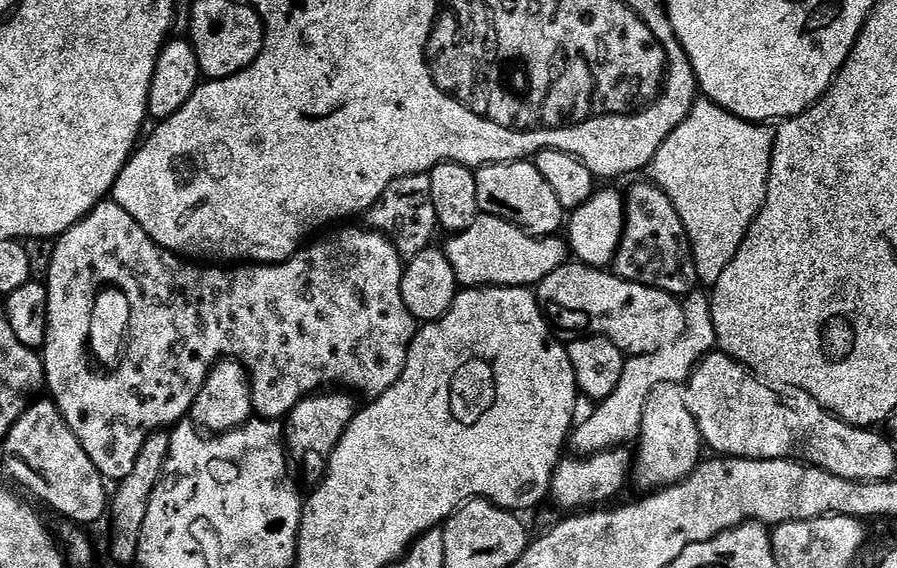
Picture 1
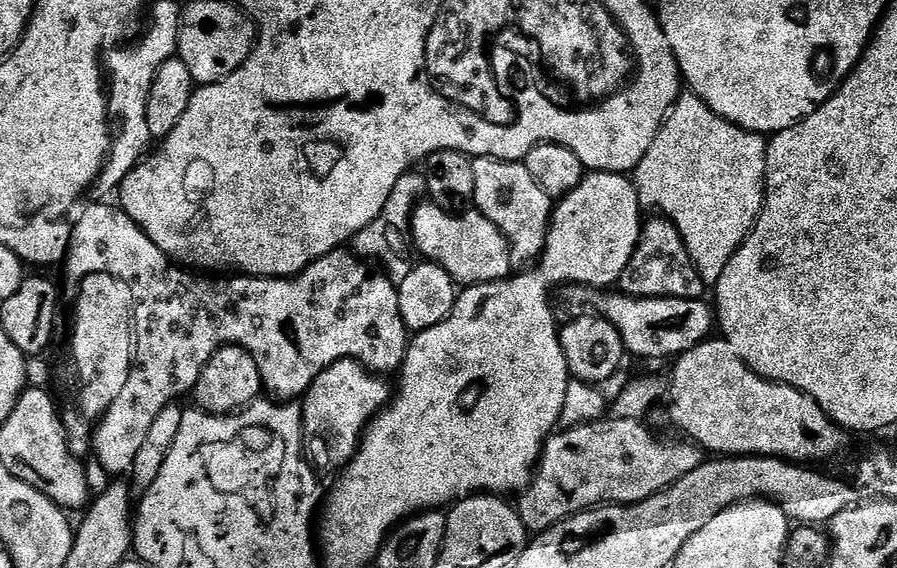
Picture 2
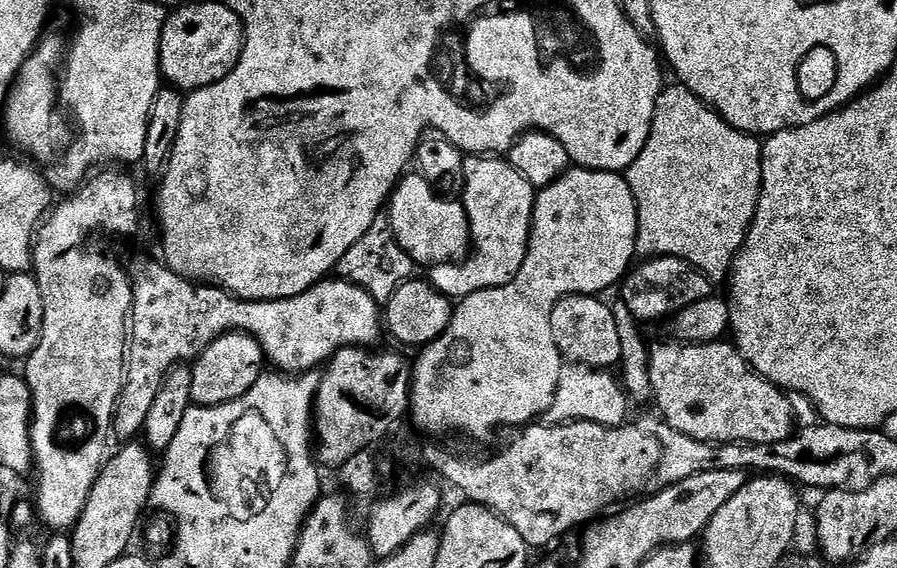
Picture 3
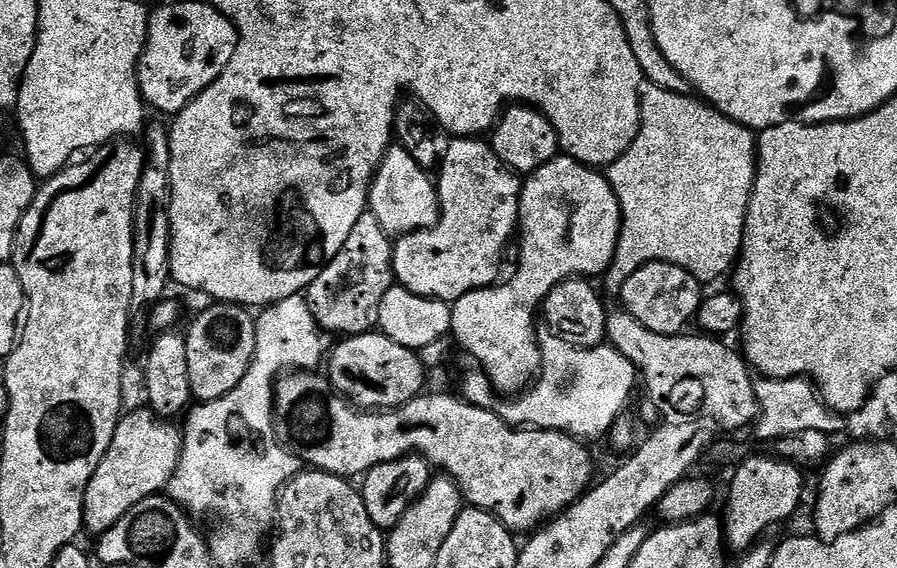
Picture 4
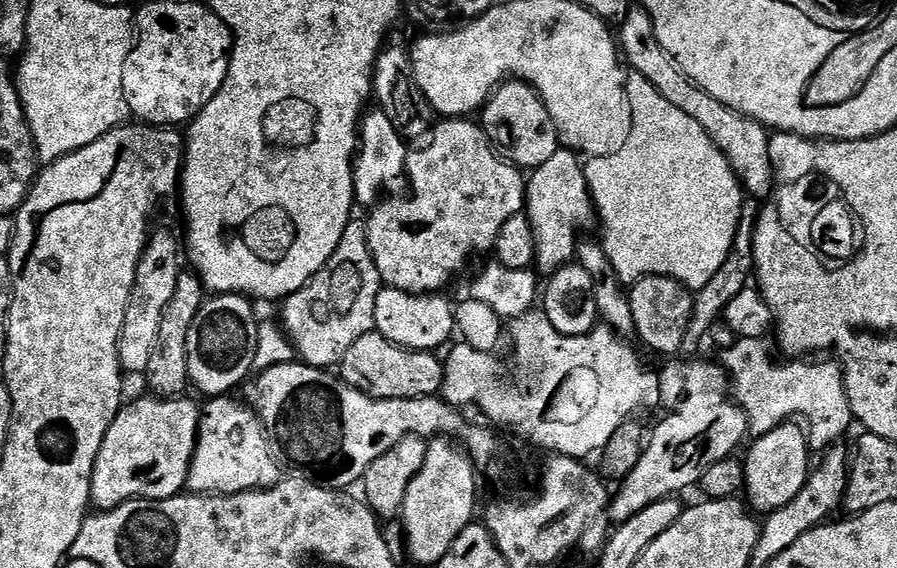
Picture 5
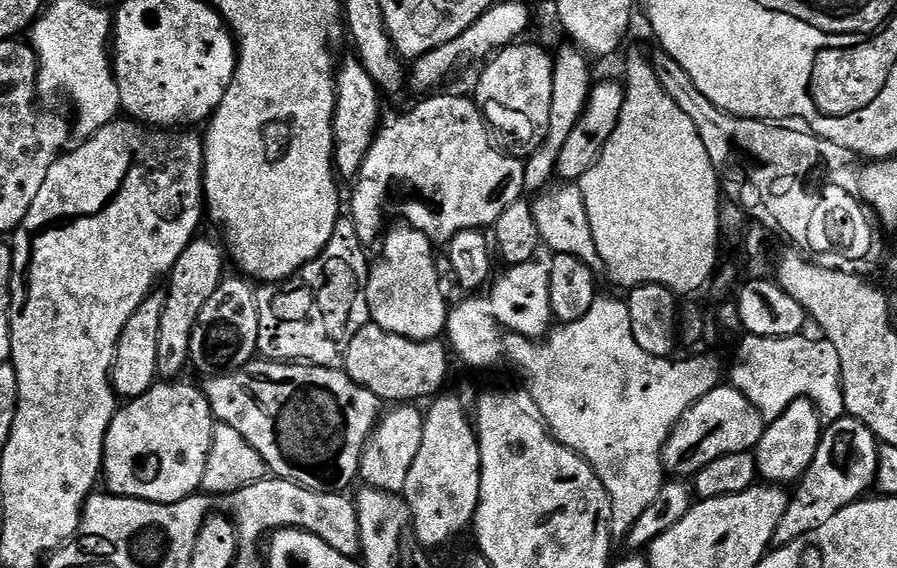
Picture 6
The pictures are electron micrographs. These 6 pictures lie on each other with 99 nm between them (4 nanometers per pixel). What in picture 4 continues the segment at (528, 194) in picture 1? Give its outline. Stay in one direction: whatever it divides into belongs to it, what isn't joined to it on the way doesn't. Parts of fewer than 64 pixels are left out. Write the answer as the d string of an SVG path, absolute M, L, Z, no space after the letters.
M484 138L449 139L448 153L438 165L439 172L440 180L438 176L435 186L440 198L440 221L423 235L410 232L401 235L397 244L395 241L392 248L392 271L395 283L403 291L431 296L433 300L455 302L466 294L477 292L479 288L491 288L501 279L500 267L504 264L504 251L512 235L517 235L520 223L522 180L500 161L491 143Z

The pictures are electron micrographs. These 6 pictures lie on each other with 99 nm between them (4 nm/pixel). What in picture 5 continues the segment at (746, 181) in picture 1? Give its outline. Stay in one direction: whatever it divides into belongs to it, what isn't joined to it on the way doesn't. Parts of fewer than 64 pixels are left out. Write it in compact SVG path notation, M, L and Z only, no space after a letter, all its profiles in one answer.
M632 72L628 77L628 101L632 111L632 125L630 134L626 138L626 146L609 156L593 156L584 164L584 173L588 182L588 190L592 194L595 215L604 223L604 237L602 243L606 250L606 258L614 265L614 274L621 285L631 286L638 283L647 276L669 276L678 282L682 282L693 293L698 293L710 278L721 269L726 256L730 254L734 246L735 235L738 234L739 218L746 199L746 192L741 185L739 177L736 176L731 162L727 160L726 154L711 140L710 134L683 110L673 103L668 102L658 90L638 72Z

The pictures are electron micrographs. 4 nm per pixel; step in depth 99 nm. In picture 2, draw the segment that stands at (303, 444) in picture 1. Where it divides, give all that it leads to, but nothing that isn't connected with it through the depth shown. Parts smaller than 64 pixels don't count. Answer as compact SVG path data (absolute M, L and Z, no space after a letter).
M339 360L330 365L309 386L302 397L304 458L317 473L336 472L348 467L360 447L360 437L373 417L391 401L394 392L383 375L369 371L357 360Z

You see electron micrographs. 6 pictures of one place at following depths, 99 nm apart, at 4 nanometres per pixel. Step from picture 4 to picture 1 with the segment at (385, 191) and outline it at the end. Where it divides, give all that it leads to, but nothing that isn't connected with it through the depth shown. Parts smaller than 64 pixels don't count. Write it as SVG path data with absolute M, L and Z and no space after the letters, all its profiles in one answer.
M481 214L477 216L474 226L470 226L465 232L455 233L449 240L452 241L448 245L443 245L442 250L448 256L450 266L454 266L457 285L464 288L532 288L570 260L567 239L559 235L533 236L516 224L506 222L497 216Z

